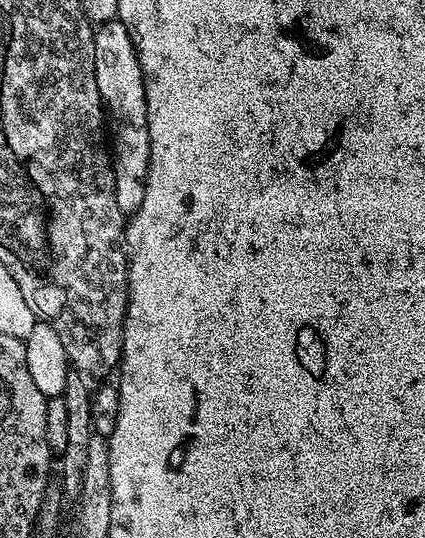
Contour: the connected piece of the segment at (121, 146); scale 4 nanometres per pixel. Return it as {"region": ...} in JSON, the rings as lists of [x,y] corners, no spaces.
{"region":[[[116,18],[112,19],[110,23],[100,24],[93,32],[93,40],[95,41],[95,81],[99,85],[101,105],[107,116],[107,135],[111,140],[115,201],[119,201],[121,211],[132,213],[139,209],[139,205],[143,201],[143,193],[147,193],[147,177],[149,176],[149,162],[151,161],[145,78],[141,72],[137,50],[131,41],[131,33],[127,33],[127,25],[123,25],[120,19]]]}

